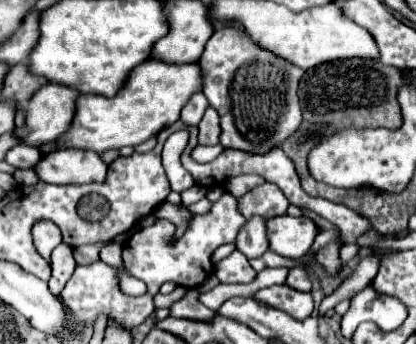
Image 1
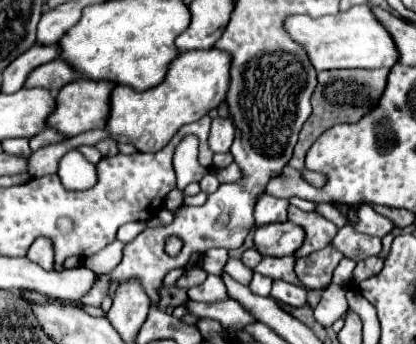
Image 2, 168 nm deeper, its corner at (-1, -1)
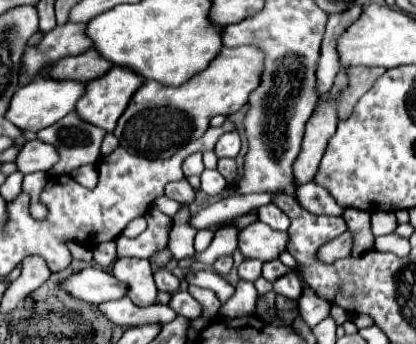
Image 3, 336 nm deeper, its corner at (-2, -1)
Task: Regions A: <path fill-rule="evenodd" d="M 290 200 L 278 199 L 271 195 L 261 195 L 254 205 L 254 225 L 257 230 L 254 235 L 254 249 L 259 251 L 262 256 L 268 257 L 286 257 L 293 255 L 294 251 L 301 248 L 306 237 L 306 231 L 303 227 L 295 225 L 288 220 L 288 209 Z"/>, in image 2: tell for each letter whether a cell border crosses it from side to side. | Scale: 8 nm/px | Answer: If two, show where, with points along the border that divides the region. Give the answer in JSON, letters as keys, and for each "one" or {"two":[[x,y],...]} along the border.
{"A":{"two":[[287,220],[272,222],[257,226]]}}

